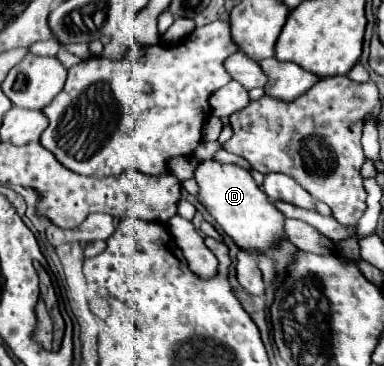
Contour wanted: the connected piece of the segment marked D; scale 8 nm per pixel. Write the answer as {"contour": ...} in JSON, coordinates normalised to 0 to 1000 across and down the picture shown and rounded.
{"contour":[[[531,437],[505,464],[516,503],[516,552],[568,607],[568,617],[630,678],[651,689],[703,683],[724,656],[740,650],[740,590],[724,579],[698,536],[667,508],[646,464],[615,448],[578,448],[568,437]]]}

